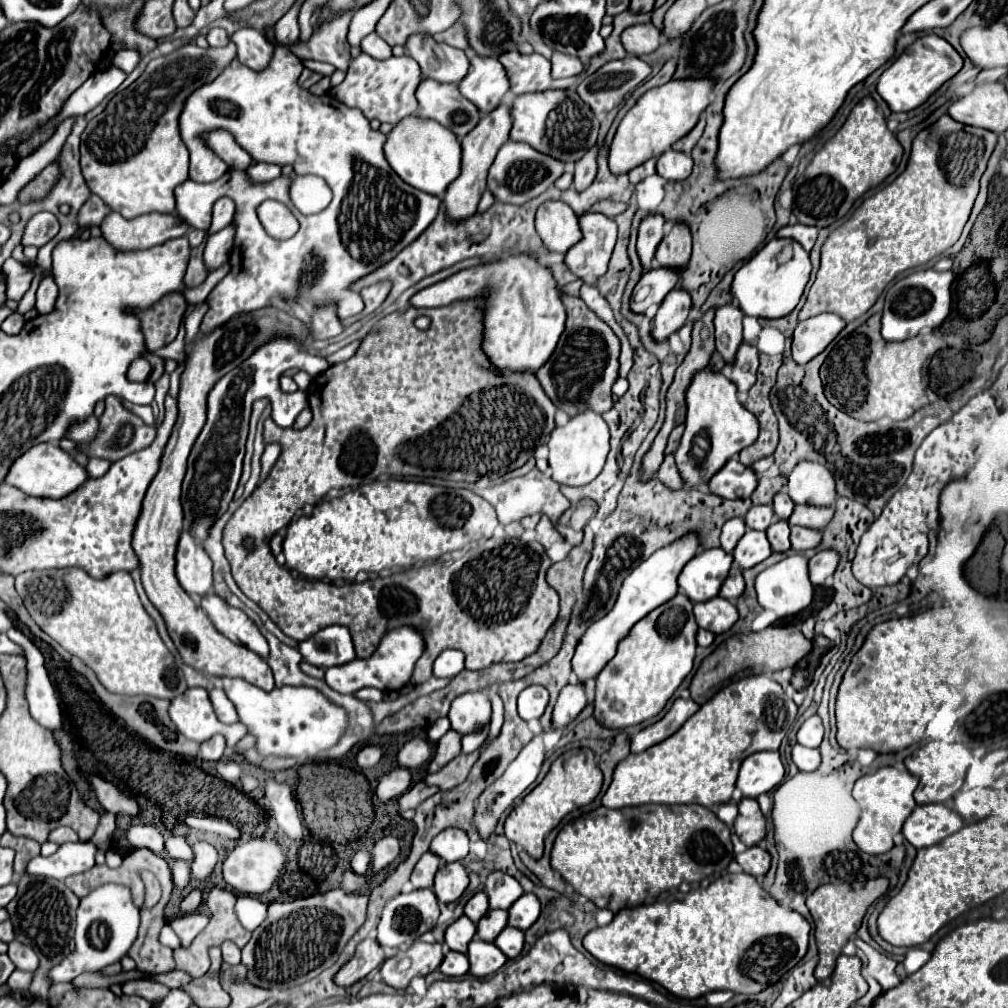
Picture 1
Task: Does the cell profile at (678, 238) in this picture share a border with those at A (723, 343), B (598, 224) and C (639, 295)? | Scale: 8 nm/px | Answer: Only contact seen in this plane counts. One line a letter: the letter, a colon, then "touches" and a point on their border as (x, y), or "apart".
A: apart
B: apart
C: touches (667, 268)

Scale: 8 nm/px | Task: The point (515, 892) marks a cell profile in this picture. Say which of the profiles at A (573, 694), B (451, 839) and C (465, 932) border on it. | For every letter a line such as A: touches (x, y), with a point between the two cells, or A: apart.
A: apart
B: apart
C: apart

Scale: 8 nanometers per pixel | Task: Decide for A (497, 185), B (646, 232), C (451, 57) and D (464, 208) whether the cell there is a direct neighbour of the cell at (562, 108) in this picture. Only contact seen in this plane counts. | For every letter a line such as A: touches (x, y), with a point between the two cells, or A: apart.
A: touches (539, 151)
B: apart
C: apart
D: touches (510, 119)

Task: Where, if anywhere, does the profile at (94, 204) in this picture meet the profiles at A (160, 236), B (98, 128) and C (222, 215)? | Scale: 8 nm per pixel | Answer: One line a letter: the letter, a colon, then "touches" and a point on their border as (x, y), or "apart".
A: touches (103, 219)
B: touches (103, 200)
C: apart

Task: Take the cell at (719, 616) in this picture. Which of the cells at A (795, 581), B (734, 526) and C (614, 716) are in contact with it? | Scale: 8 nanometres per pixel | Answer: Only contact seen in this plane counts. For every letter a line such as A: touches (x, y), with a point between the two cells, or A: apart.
A: apart
B: apart
C: touches (694, 616)

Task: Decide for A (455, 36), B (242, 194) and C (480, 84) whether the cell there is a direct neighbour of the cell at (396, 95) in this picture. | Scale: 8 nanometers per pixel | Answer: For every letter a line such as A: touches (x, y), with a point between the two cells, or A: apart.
A: apart
B: touches (349, 106)
C: apart

